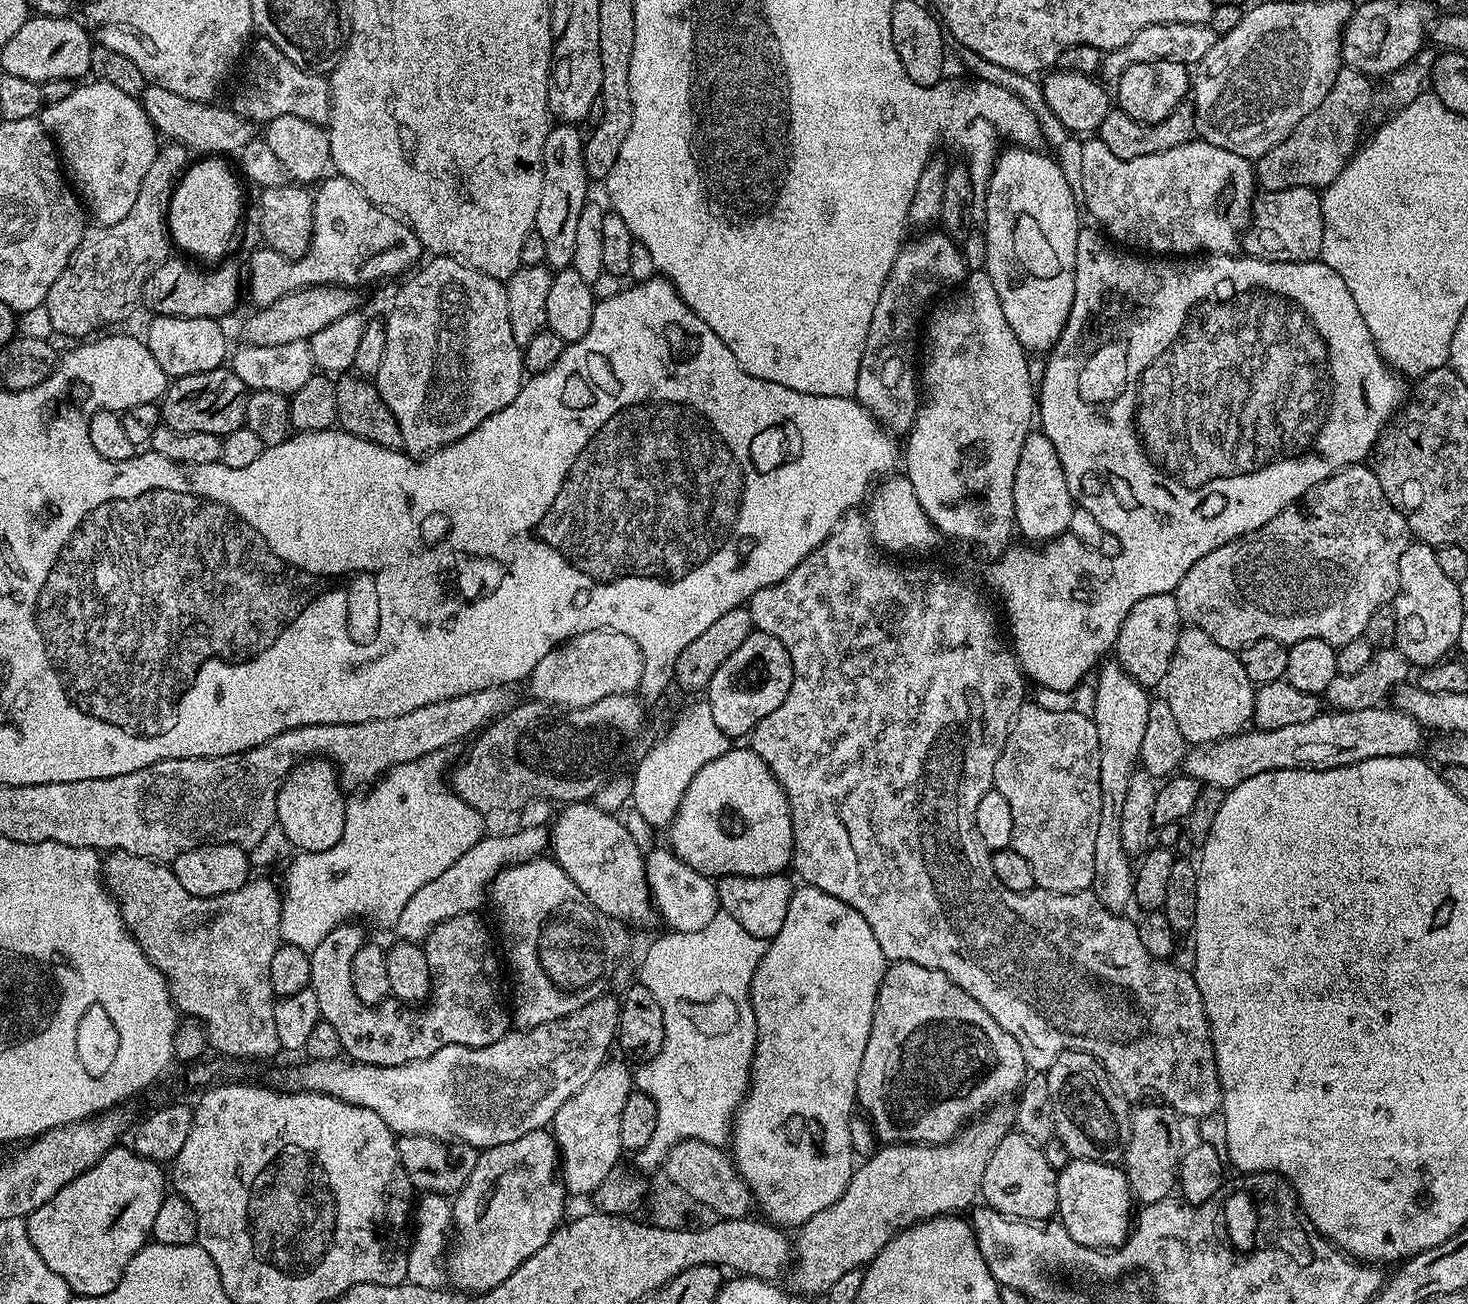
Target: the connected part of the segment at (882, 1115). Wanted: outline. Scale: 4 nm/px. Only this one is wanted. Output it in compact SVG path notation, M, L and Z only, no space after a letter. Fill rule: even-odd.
M897 960L885 967L880 992L876 995L872 1029L856 1079L859 1103L864 1103L872 1111L872 1116L878 1123L898 1123L900 1116L892 1112L892 1108L901 1108L905 1112L906 1127L926 1131L928 1116L932 1120L940 1116L935 1102L928 1100L928 1092L948 1095L953 1106L962 1115L975 1117L981 1110L995 1105L999 1096L1012 1091L1015 1093L1023 1085L1025 1075L1022 1046L1018 1046L1018 1042L1010 1034L1006 1034L1006 1030L1002 1030L1002 1026L998 1026L994 1018L990 1018L990 1014L986 1014L982 1006L978 1006L978 1002L974 1002L974 998L963 992L946 973L905 960Z

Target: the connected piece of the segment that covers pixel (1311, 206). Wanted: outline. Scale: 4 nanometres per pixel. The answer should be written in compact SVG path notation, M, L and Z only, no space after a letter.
M1314 188L1261 191L1252 201L1252 223L1242 237L1247 255L1266 262L1306 262L1320 254L1324 219L1320 213L1321 193Z

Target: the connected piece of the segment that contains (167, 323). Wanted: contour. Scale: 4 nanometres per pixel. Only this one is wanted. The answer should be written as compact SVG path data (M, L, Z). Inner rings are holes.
M152 316L149 319L146 343L154 362L162 366L169 378L202 374L221 367L229 359L230 347L224 332L220 329L221 321L210 316L186 318L185 316Z

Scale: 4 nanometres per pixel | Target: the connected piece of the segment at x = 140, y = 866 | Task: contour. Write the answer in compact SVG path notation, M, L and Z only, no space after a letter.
M114 851L103 857L102 879L104 887L120 905L120 916L128 933L166 978L177 1013L200 1020L207 1032L207 1043L217 1053L222 1050L222 1018L224 1022L238 1018L238 1002L274 1003L270 961L274 959L274 950L282 943L280 923L284 905L281 889L277 885L276 889L268 880L252 878L238 890L230 890L230 894L195 896L190 894L190 890L182 890L182 882L178 882L167 863Z

